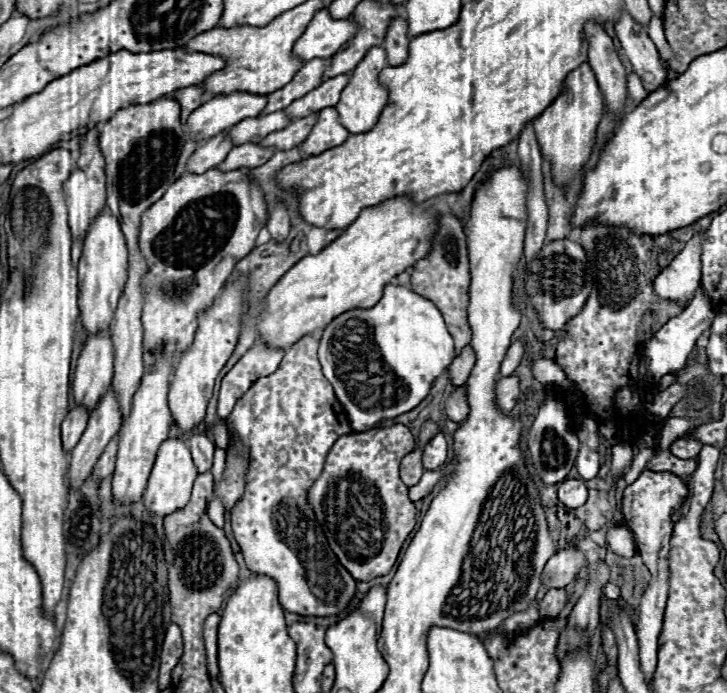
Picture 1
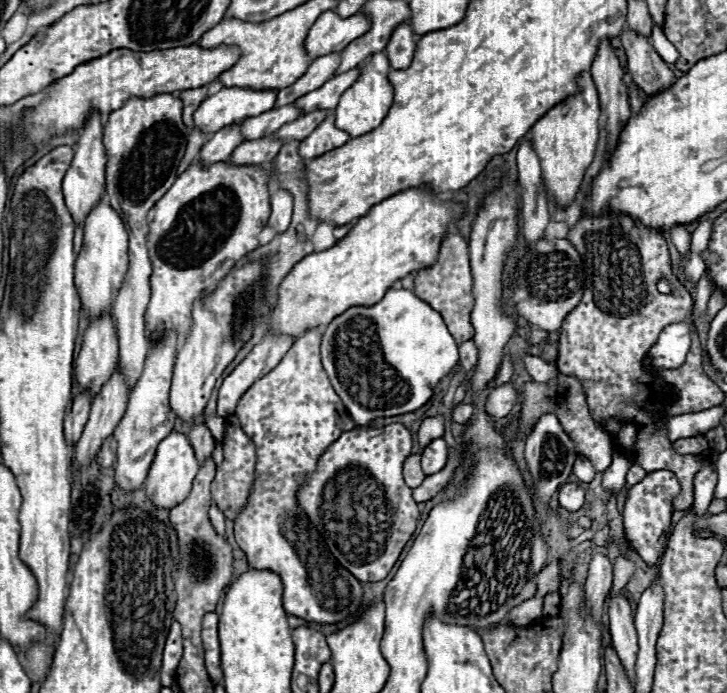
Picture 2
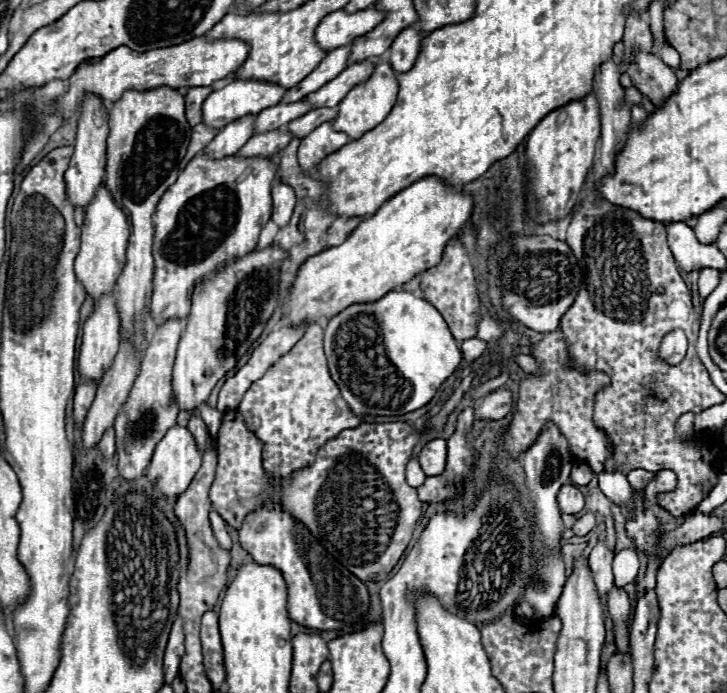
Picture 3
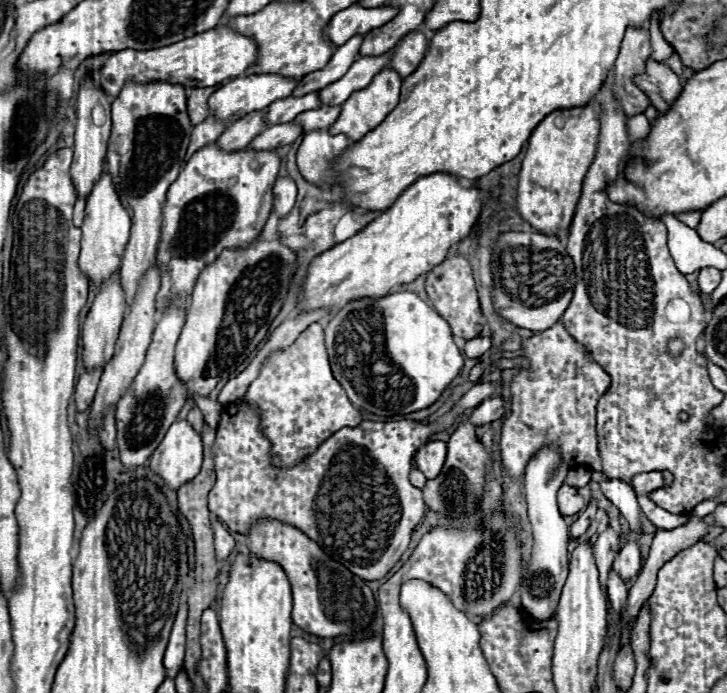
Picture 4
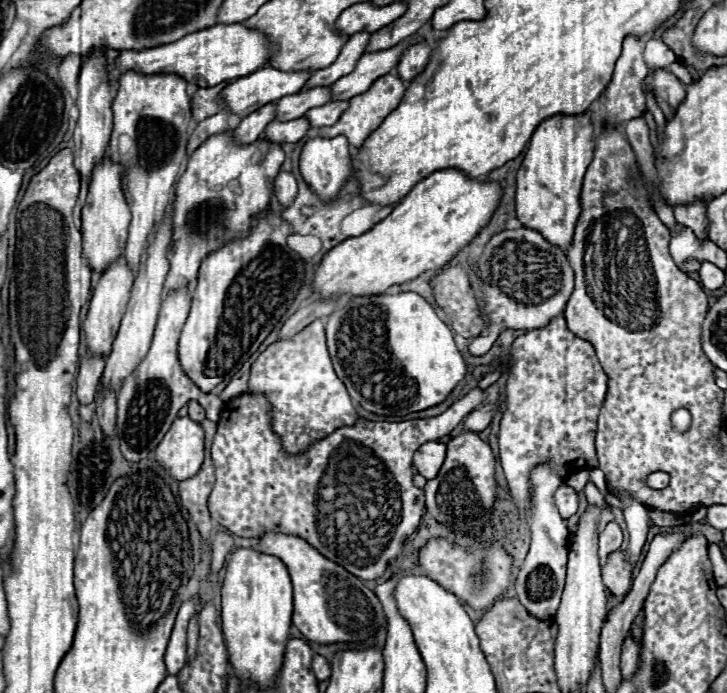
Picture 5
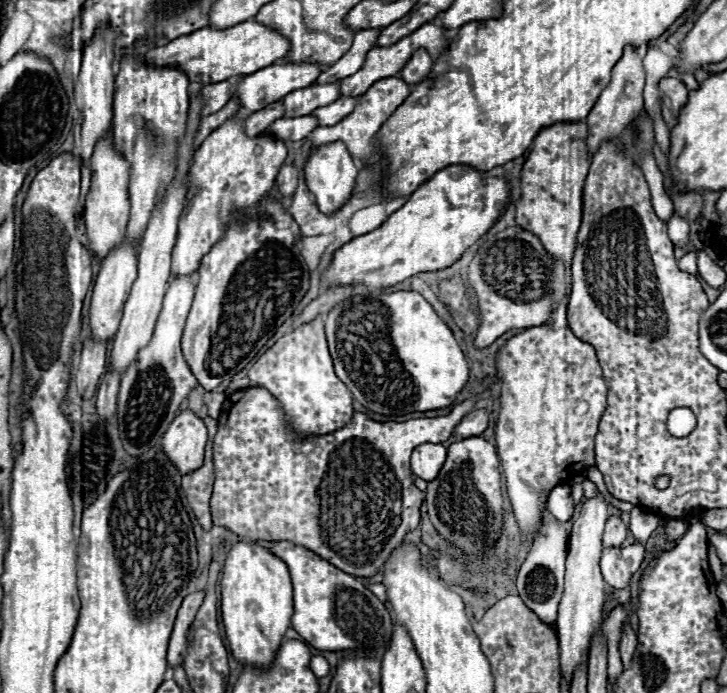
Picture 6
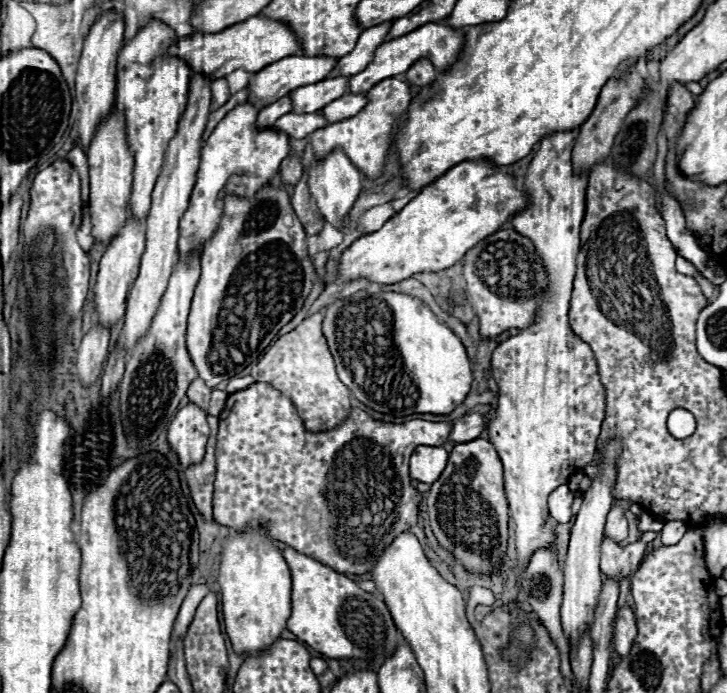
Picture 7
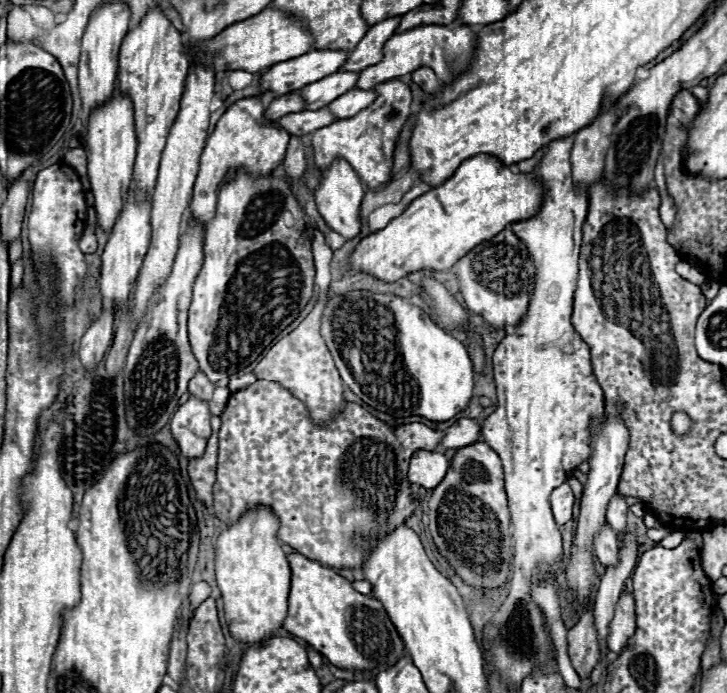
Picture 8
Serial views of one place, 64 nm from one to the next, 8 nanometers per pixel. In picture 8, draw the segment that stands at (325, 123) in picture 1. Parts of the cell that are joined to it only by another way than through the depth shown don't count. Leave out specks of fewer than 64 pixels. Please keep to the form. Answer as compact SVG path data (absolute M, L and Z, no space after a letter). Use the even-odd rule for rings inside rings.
M336 158L326 170L320 172L320 184L316 186L314 196L316 196L318 212L330 228L334 228L346 240L354 238L360 232L362 224L360 224L360 218L358 218L358 210L360 210L360 202L362 202L362 196L364 196L364 188L362 188L362 182L360 182L358 174L354 172L354 168L344 158Z

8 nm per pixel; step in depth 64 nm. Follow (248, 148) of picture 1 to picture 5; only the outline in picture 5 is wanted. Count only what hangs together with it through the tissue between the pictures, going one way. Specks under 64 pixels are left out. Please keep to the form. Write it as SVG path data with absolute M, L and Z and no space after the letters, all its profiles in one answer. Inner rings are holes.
M296 118L296 120L288 120L288 122L270 122L264 130L264 134L260 136L260 140L264 142L274 142L274 144L282 144L282 142L298 142L300 138L306 136L308 132L308 122L306 118Z

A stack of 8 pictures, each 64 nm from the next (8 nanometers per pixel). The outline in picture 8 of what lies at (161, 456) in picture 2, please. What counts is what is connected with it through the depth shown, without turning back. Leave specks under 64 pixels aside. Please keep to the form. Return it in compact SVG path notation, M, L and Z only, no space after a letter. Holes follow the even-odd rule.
M190 396L188 402L180 404L176 414L170 420L170 432L180 446L182 454L192 460L200 458L210 438L210 410L208 404Z

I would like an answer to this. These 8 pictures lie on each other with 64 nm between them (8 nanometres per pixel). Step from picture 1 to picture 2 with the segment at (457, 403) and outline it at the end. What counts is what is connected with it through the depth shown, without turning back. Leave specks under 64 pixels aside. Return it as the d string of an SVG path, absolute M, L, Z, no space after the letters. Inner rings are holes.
M460 402L458 406L452 408L452 420L458 422L458 424L466 424L466 422L470 420L472 412L474 412L472 404L464 404L464 402Z

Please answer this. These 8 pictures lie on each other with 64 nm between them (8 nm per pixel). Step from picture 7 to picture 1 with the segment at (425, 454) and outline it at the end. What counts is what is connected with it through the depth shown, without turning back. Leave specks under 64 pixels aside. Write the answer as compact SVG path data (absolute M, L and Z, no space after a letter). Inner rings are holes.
M438 432L438 434L426 444L426 448L424 448L424 456L422 456L424 468L426 468L426 470L434 470L434 468L438 468L440 464L444 464L444 460L446 460L446 450L448 450L446 438L444 438L442 432Z

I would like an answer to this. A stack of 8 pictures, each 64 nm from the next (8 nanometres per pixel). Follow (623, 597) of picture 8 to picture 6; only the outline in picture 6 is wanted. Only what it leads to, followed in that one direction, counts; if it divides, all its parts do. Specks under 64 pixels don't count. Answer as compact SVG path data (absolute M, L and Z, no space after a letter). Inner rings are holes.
M626 626L624 632L622 632L622 640L620 640L620 654L622 654L622 664L626 668L630 668L630 662L632 662L632 654L636 650L636 634L632 630L632 626Z

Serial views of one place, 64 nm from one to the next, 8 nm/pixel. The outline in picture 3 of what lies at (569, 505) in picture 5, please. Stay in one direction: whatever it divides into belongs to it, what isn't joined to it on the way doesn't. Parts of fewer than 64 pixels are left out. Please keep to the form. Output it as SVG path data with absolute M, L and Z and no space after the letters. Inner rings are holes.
M564 484L558 492L558 504L564 514L576 514L584 508L584 494L576 486Z

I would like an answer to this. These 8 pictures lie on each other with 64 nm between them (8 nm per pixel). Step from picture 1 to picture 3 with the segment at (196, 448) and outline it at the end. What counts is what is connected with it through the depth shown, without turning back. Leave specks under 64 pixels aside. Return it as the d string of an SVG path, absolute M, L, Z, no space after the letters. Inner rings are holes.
M192 414L186 428L192 432L192 436L194 436L196 444L198 444L198 450L204 452L206 450L206 440L208 440L208 428L202 422L202 418L198 418L198 414Z

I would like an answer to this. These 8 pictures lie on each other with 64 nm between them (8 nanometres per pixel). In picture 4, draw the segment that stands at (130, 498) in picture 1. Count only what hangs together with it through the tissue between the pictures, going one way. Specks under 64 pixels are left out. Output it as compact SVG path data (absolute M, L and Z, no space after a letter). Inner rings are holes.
M170 308L160 316L156 330L152 334L152 342L146 350L146 360L138 376L130 384L128 392L120 398L116 406L116 428L118 428L116 442L118 442L120 460L128 472L148 462L150 454L156 450L158 442L162 442L166 430L176 422L176 416L184 406L186 390L182 390L182 384L174 374L174 348L184 322L186 322L186 314L182 308Z

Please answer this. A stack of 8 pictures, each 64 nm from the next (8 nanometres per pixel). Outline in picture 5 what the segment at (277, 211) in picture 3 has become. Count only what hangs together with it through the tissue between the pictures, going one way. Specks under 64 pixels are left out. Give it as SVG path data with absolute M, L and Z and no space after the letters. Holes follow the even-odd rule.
M280 172L276 176L276 182L274 182L274 192L276 192L280 206L288 208L292 204L292 200L296 198L296 192L298 192L296 178L290 172Z

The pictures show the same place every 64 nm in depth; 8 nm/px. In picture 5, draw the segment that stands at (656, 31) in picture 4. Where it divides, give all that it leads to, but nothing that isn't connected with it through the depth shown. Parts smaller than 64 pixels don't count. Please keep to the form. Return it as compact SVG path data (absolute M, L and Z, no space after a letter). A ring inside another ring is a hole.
M650 38L646 42L646 64L648 68L668 68L672 62L678 60L678 56L660 40L660 38Z

